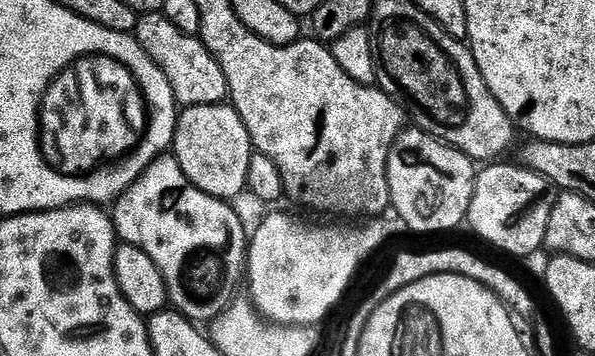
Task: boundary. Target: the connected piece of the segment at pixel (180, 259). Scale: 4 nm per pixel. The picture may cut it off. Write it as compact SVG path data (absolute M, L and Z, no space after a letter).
M174 156L156 158L153 165L144 169L113 206L116 235L126 245L141 248L141 252L145 252L145 256L149 256L149 260L161 268L170 305L184 318L190 318L196 324L210 324L224 314L240 293L239 285L244 285L245 282L249 234L248 231L243 231L243 222L231 206L234 205L230 201L214 198L197 189L187 179L185 172L181 172Z

